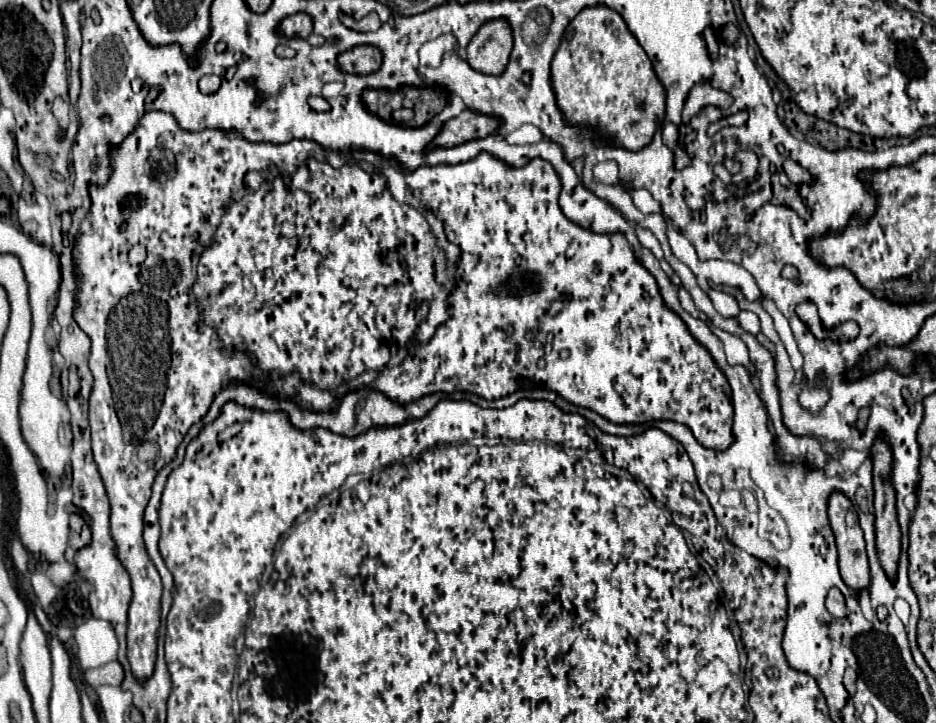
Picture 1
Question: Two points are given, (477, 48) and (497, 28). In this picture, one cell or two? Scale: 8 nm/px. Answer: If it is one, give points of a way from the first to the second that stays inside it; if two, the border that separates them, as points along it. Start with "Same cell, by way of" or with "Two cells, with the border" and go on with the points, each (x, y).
Same cell, by way of (484, 35)

